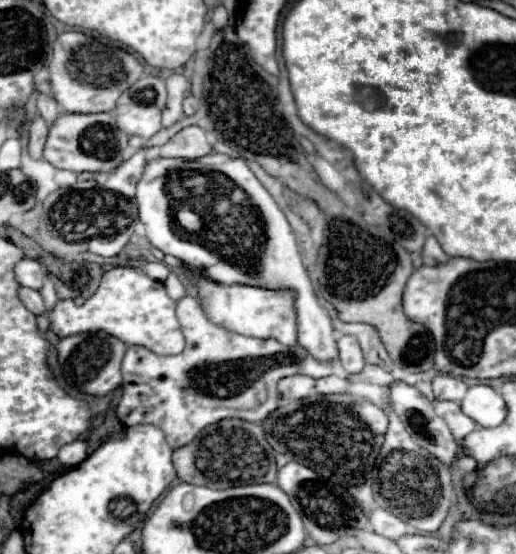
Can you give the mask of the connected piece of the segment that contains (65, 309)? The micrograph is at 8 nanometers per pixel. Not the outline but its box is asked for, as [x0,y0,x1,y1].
[49,267,185,355]

